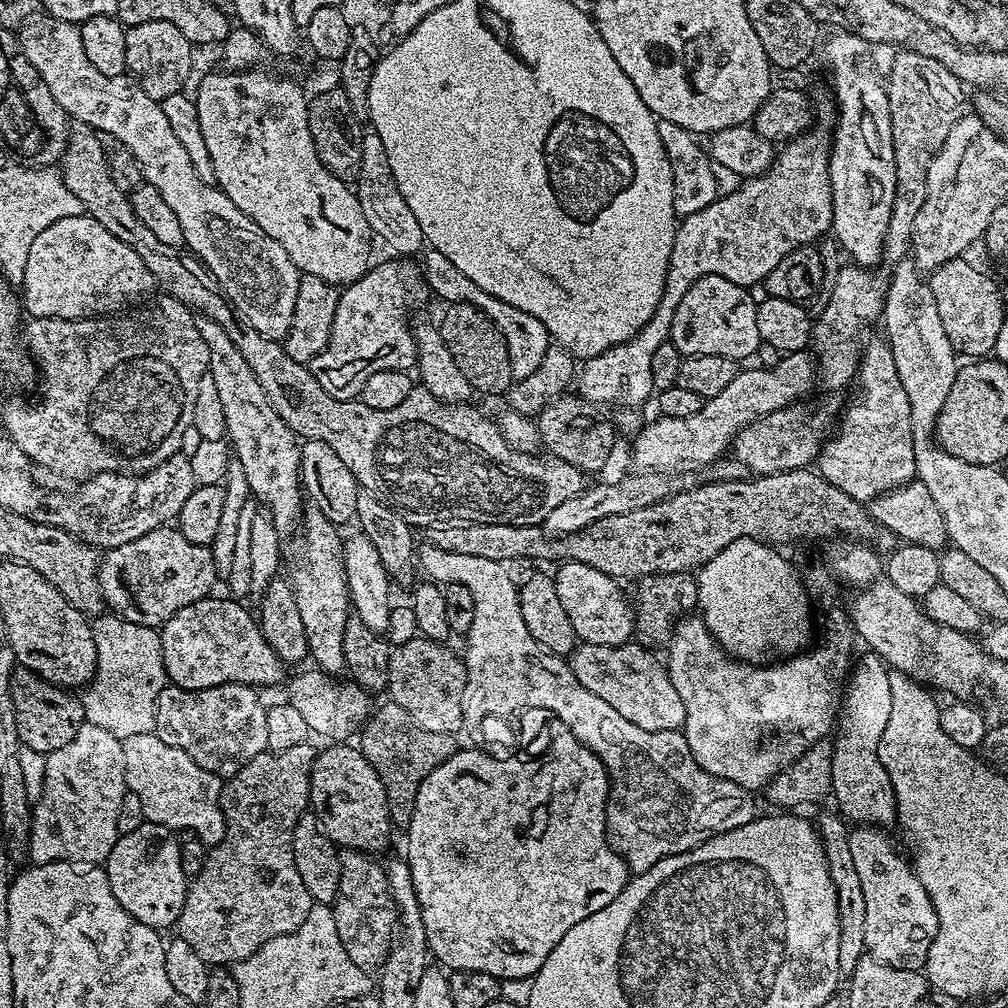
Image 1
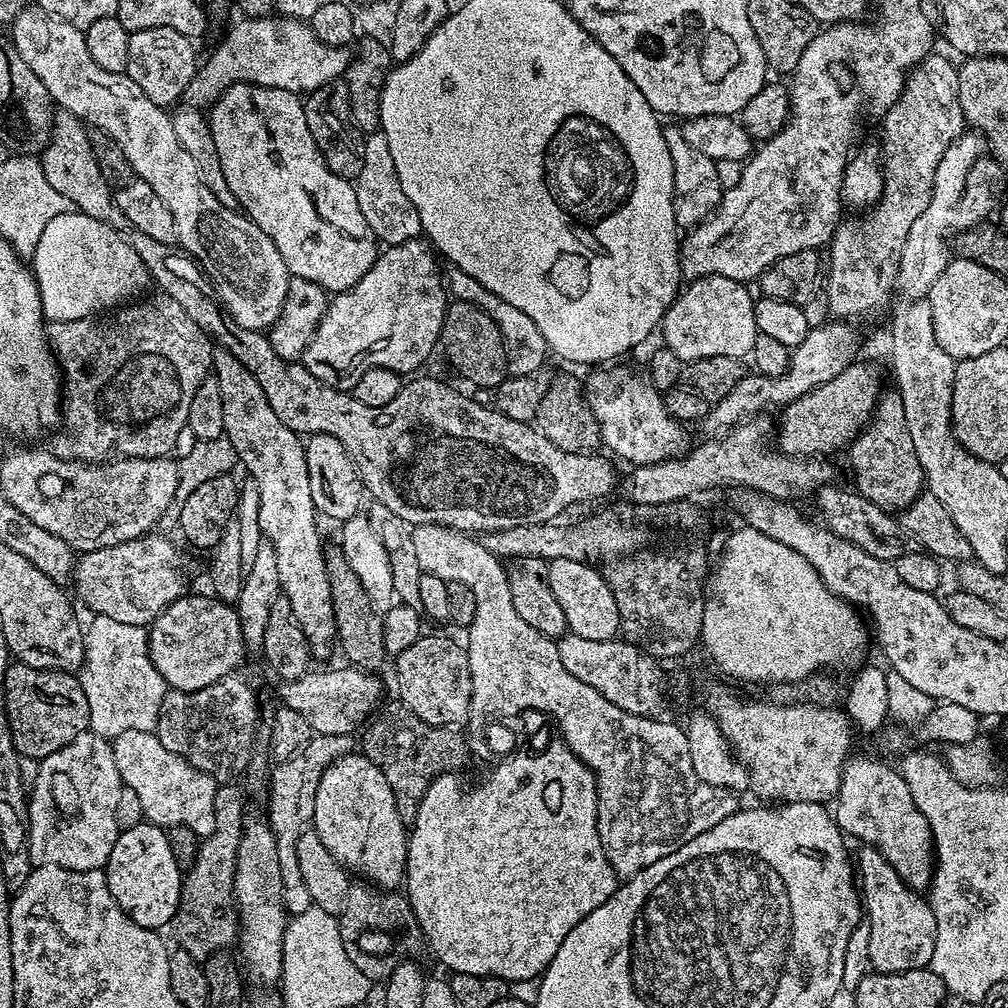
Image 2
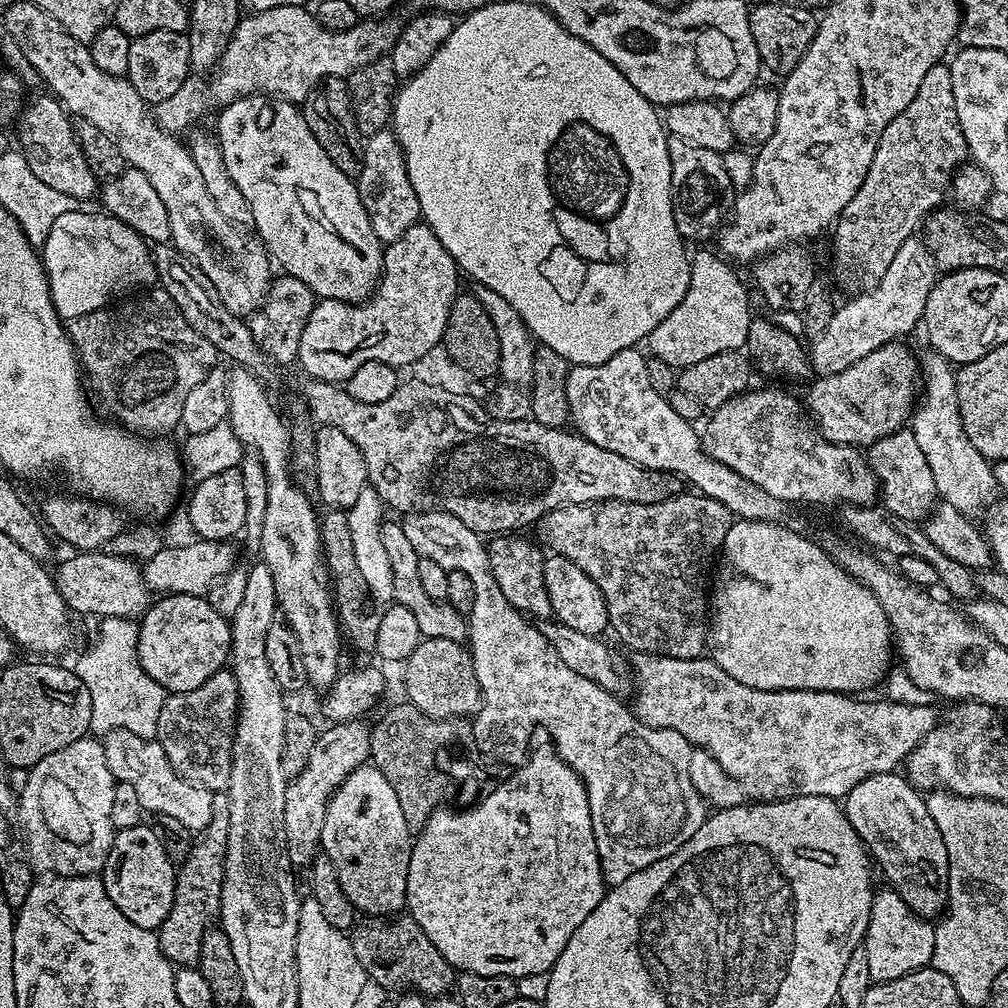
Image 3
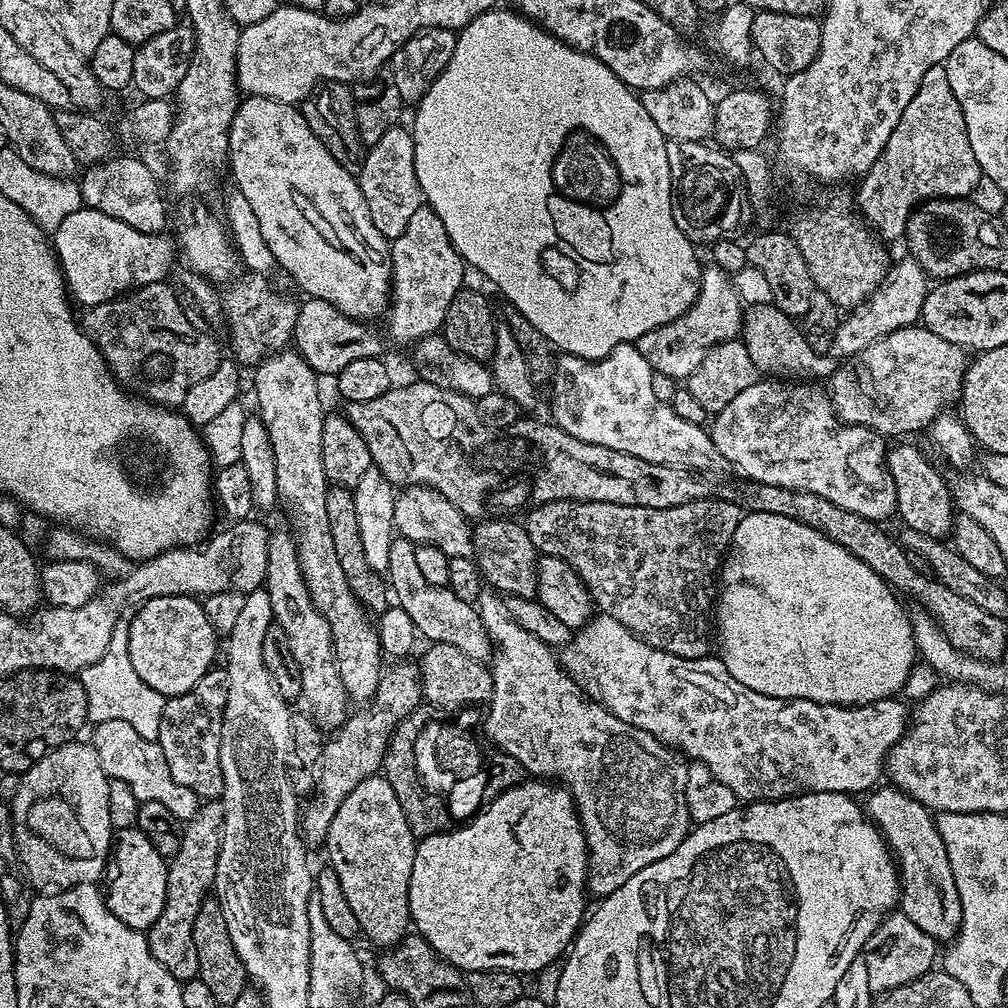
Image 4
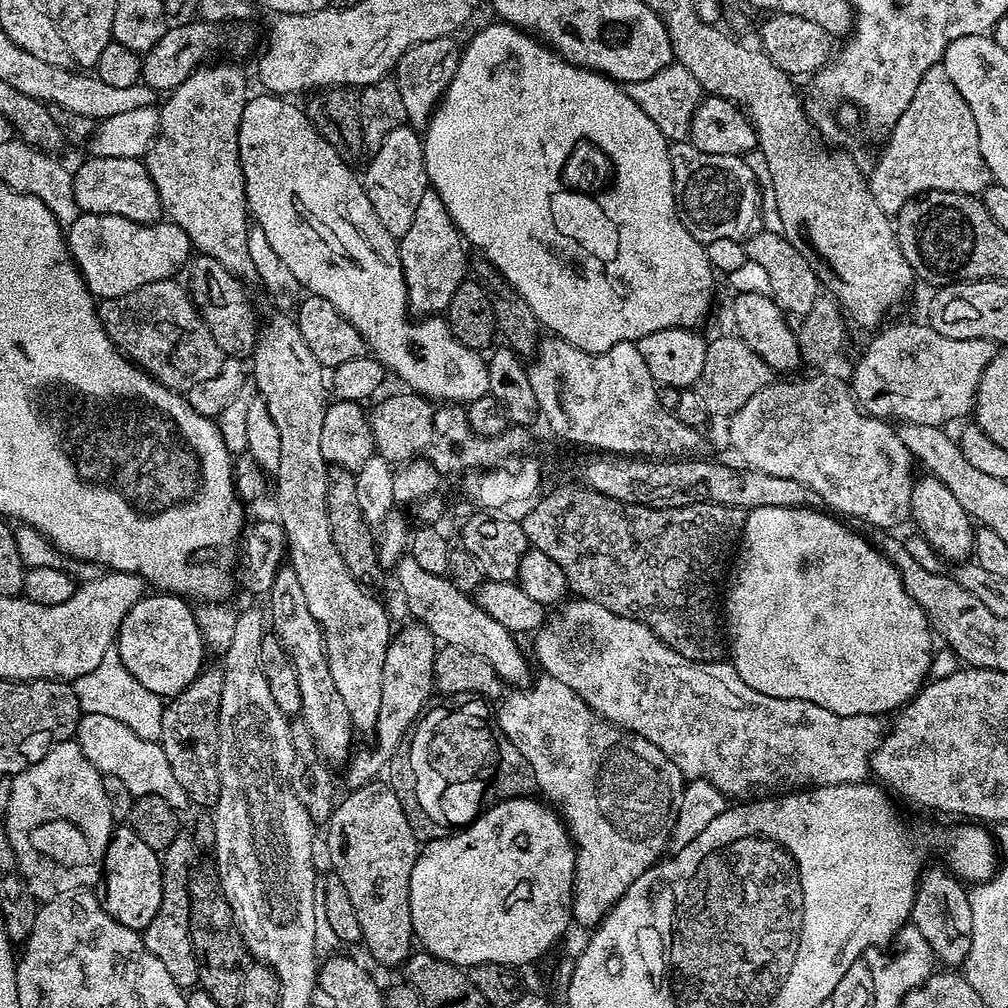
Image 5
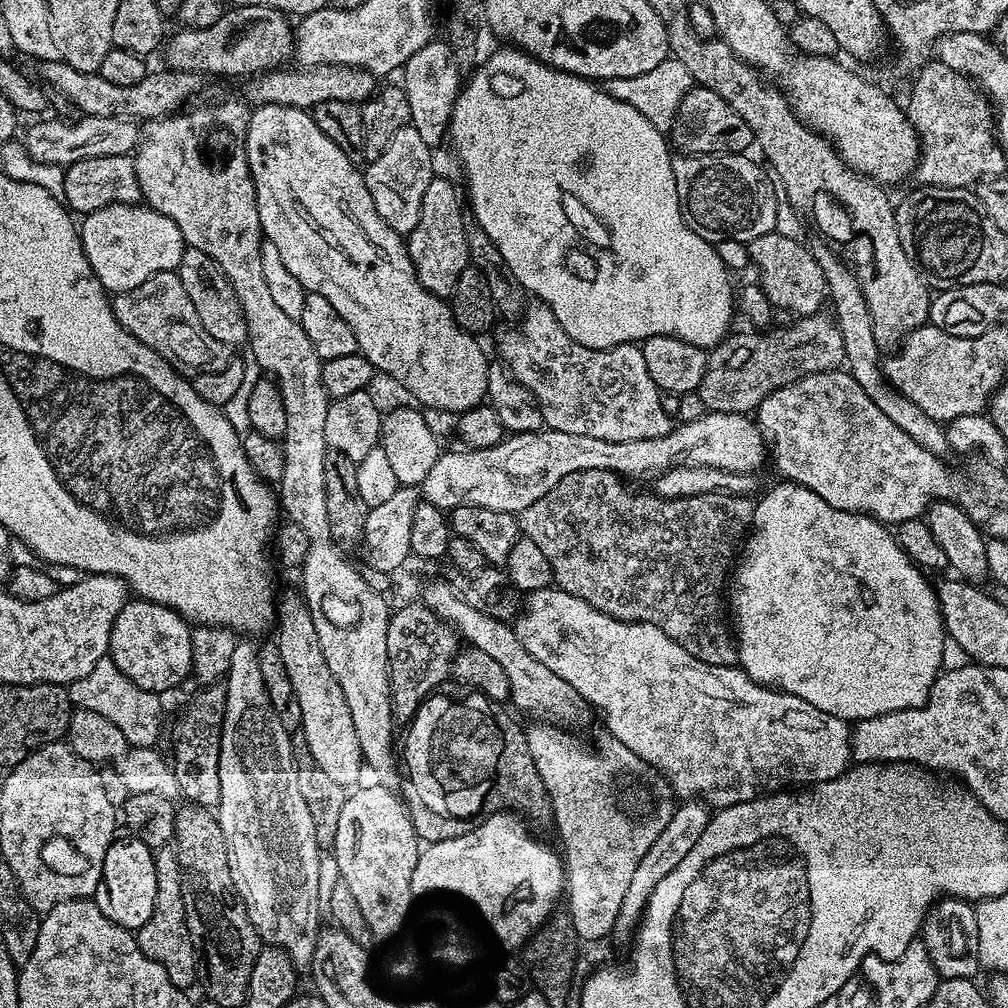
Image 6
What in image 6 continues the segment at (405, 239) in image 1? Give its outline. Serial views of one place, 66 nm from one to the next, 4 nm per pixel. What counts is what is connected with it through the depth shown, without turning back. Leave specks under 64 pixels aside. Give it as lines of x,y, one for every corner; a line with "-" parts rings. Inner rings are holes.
411,126
398,130
390,142
386,142
386,150
378,154
363,169
366,190
370,190
370,198
374,198
374,206
378,214
395,232
407,234
418,226
418,218
422,214
422,198
426,194
426,186
430,186
434,175
432,169
433,149
418,135
418,130

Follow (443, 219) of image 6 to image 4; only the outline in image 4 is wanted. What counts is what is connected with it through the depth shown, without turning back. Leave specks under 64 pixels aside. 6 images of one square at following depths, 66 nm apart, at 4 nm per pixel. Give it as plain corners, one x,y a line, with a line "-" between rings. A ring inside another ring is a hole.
427,206
414,210
406,230
391,241
390,255
392,294
386,313
388,332
398,343
412,346
443,329
446,310
450,310
454,294
458,294
465,283
466,265
458,250
454,250
450,234
446,234
446,226
442,226
442,218

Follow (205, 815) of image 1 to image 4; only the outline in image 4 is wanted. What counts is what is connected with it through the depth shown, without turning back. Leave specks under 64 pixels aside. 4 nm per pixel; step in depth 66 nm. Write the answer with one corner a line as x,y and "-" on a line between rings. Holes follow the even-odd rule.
102,722
91,729
90,743
94,754
98,754
98,762
109,778
118,782
126,782
134,794
146,802
162,802
171,814
181,822
187,822
201,806
201,799
195,796
186,786
178,786
170,774
170,766
166,766
166,754
162,754
159,743
142,738
134,726
127,722

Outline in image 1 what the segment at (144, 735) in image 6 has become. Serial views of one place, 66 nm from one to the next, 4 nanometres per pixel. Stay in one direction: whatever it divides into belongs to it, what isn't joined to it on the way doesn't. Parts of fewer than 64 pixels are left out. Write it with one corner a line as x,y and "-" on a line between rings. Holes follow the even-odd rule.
101,614
91,621
96,647
96,673
82,696
87,723
110,730
122,742
134,734
156,731
158,694
169,683
162,662
159,631
126,622
115,614

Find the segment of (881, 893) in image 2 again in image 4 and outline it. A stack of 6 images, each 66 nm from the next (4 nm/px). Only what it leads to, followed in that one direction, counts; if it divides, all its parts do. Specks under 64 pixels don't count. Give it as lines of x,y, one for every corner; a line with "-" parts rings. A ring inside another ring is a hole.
896,910
885,916
883,922
878,926
878,930
874,930
872,937
864,944
864,951
862,953
873,993
883,994
892,992
898,986
906,986
906,982
914,982
918,978
925,976
927,972
933,971
935,964
932,963
935,960
937,963
938,960
936,948
938,948
938,941
931,937
930,934
923,933
914,922
910,922
906,918
906,914
902,911

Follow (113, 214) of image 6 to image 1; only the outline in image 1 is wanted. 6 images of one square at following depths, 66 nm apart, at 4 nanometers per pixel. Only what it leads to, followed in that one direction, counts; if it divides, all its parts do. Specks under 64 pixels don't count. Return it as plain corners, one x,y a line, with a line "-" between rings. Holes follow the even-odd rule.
83,214
54,222
31,243
22,285
22,308
32,318
91,320
97,316
123,313
129,306
140,302
135,300
142,299
153,288
154,281
150,270
146,270
146,262
142,262
142,258
138,258
126,242
114,238
102,222

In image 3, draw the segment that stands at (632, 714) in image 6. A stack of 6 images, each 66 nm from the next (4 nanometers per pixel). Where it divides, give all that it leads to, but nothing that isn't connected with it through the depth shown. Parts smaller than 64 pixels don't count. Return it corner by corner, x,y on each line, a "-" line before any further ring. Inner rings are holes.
640,654
635,659
631,666
637,695
636,718
651,728
678,730
693,748
704,748
742,786
745,797
756,802
789,800
795,796
845,798
854,786
871,775
896,772
938,723
936,708
931,704
906,705
900,701
892,703
887,698
864,700
868,698
842,692
767,692
742,686
742,682
730,678
710,658
683,660

